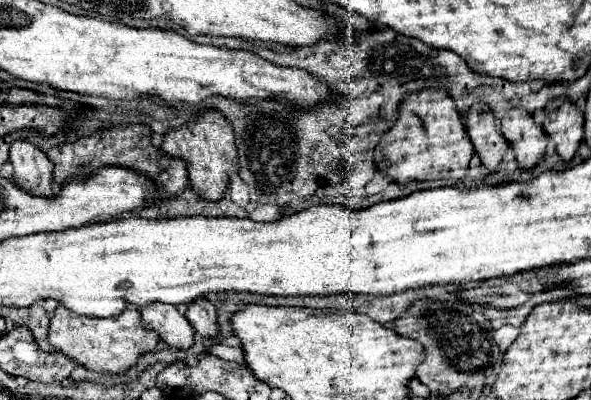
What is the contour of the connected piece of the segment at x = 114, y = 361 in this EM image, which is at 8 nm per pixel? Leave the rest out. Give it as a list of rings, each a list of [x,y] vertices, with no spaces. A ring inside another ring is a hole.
[[[129,303],[121,315],[109,319],[77,315],[63,305],[57,305],[49,325],[49,343],[57,351],[63,351],[67,357],[71,357],[75,363],[85,365],[87,369],[103,373],[121,373],[135,365],[141,353],[153,351],[159,343],[159,335],[141,325],[139,309],[133,303]]]

